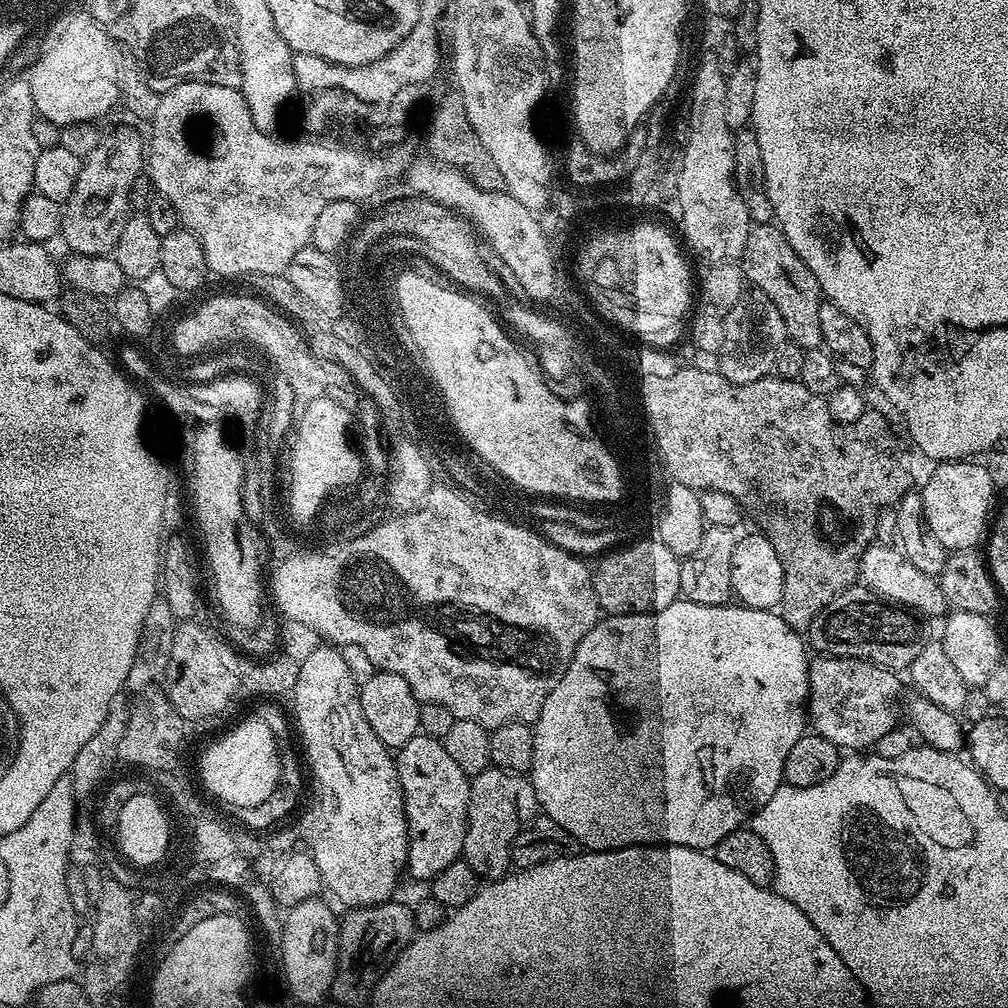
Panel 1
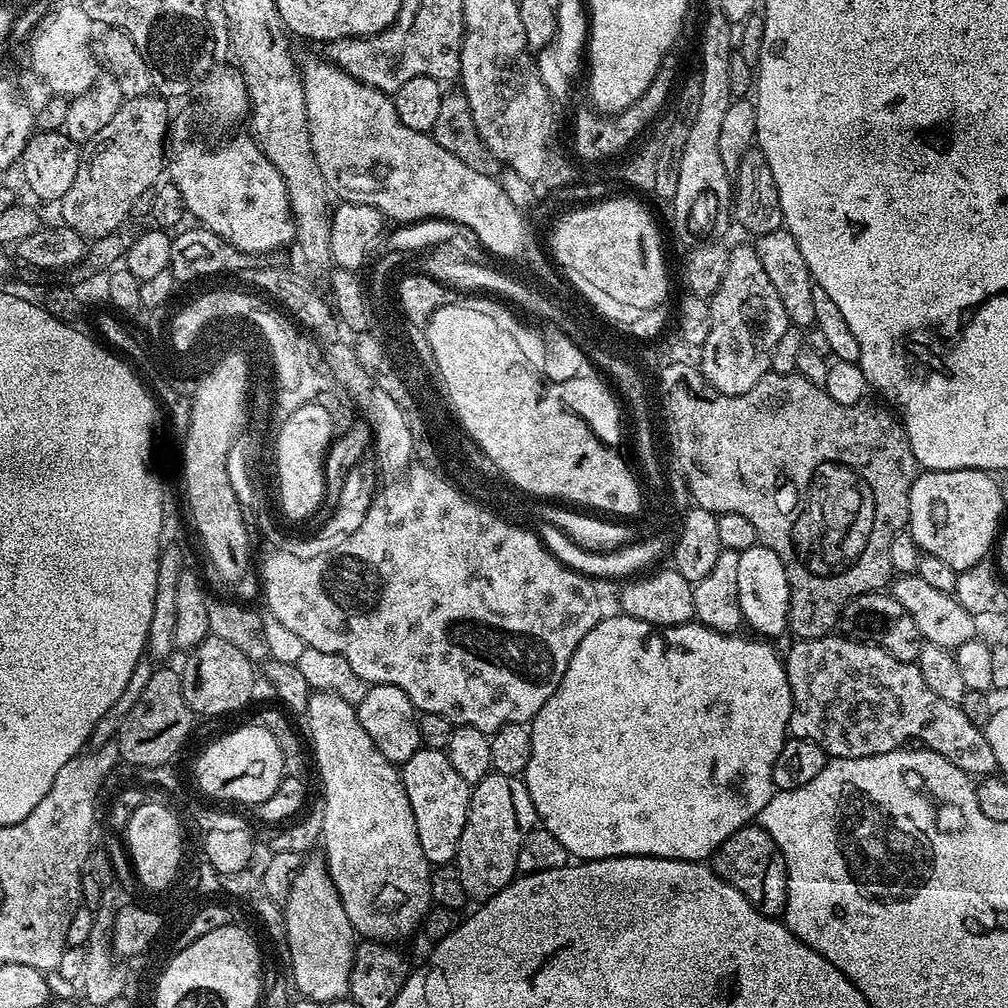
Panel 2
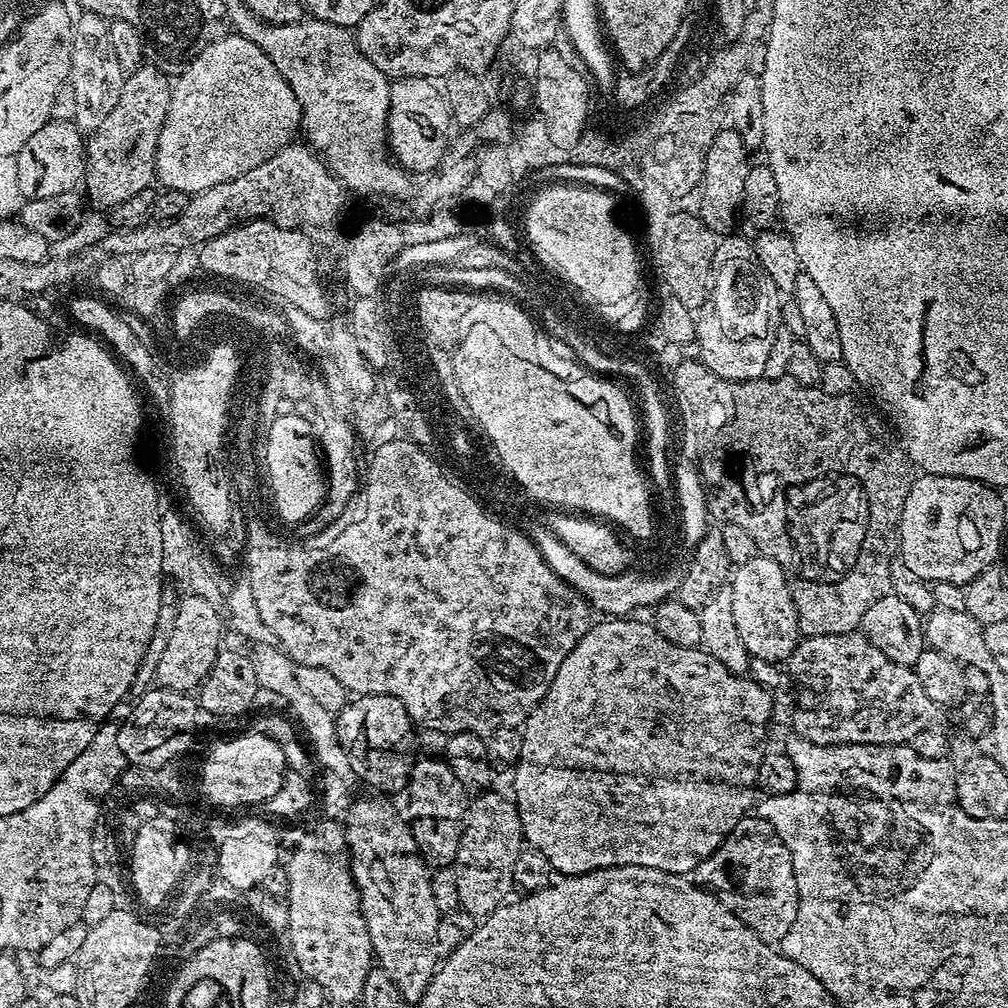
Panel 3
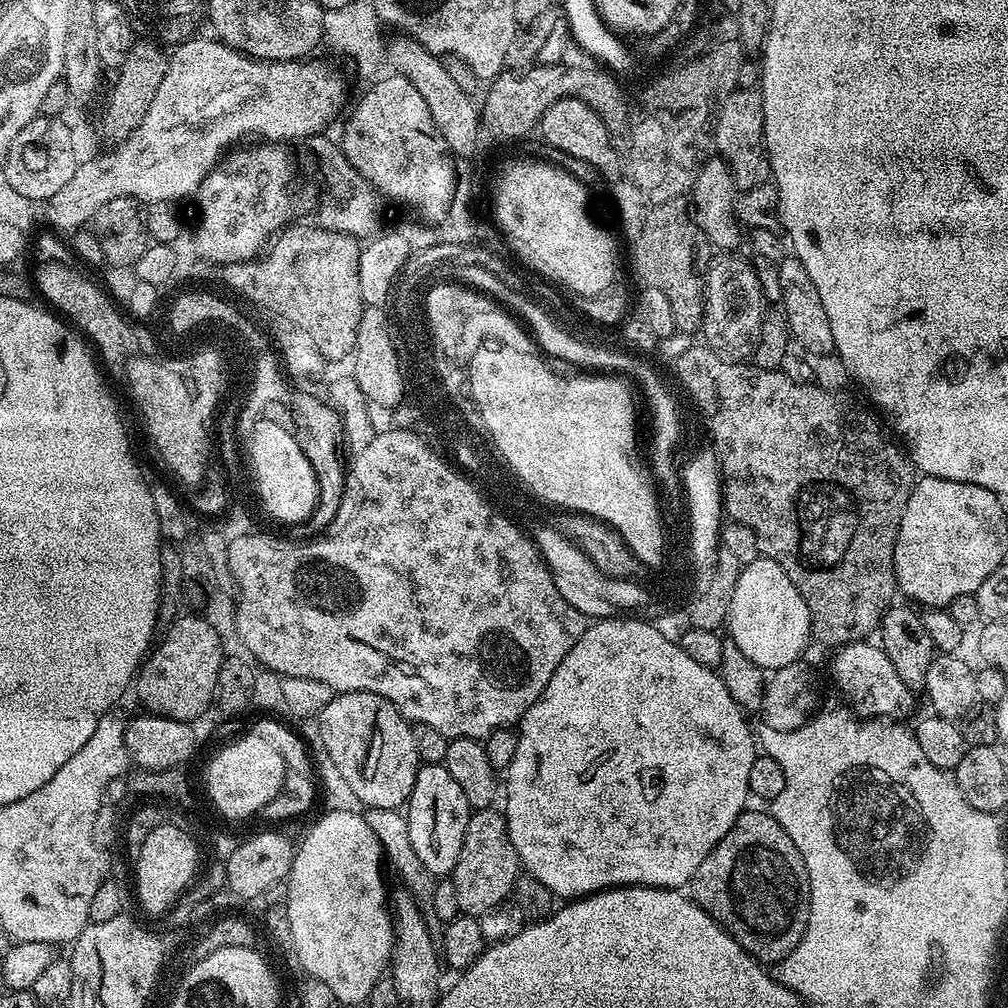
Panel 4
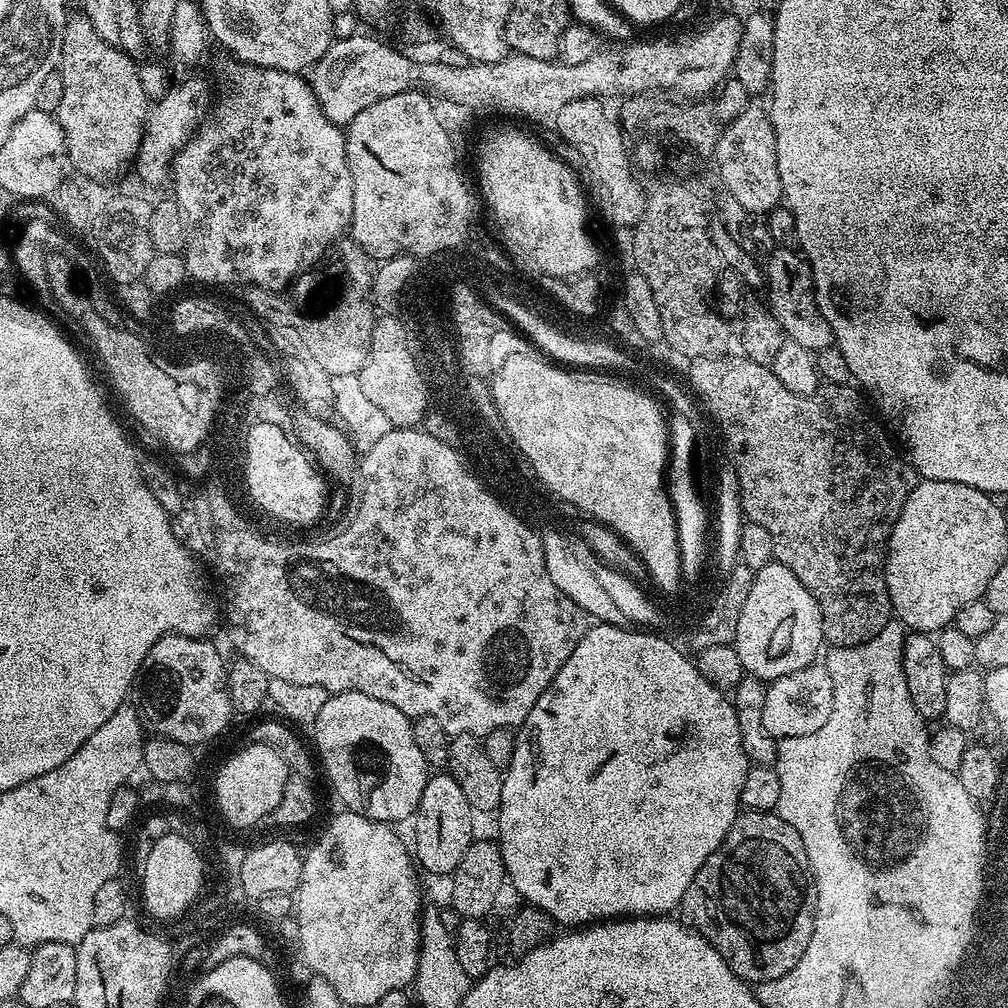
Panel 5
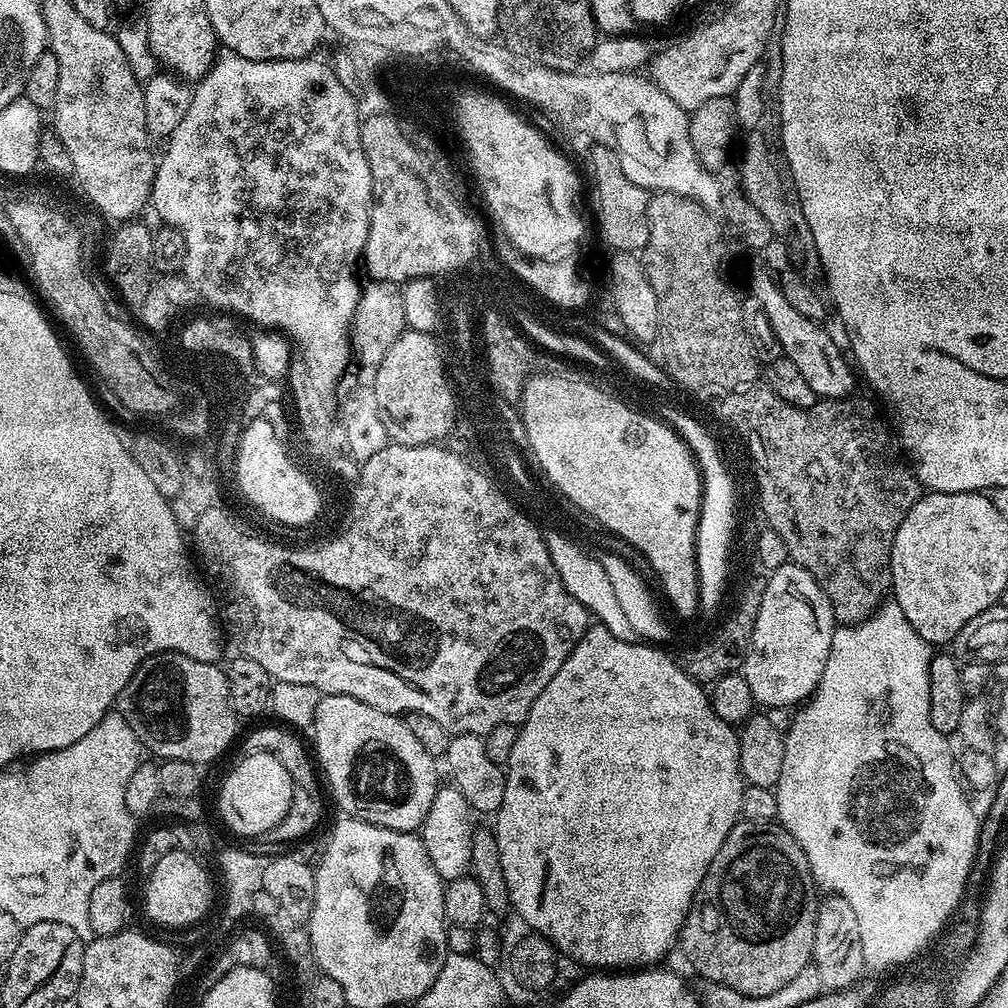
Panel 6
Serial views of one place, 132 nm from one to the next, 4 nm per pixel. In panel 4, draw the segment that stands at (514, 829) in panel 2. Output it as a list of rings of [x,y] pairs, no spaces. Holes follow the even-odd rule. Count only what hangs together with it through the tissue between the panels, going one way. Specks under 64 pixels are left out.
[[[495,807],[475,809],[469,815],[462,854],[458,854],[458,862],[450,877],[454,890],[458,890],[461,913],[484,918],[491,908],[498,907],[507,896],[509,899],[513,895],[520,871],[520,860],[508,837],[508,824],[503,811]]]

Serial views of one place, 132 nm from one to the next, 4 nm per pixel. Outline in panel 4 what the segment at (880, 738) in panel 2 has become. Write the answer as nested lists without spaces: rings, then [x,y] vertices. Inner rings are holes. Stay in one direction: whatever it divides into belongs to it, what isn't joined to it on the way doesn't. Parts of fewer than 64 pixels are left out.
[[[871,641],[841,645],[833,662],[834,678],[841,692],[850,700],[851,709],[863,719],[904,720],[914,708],[915,693],[890,662],[883,648]]]

